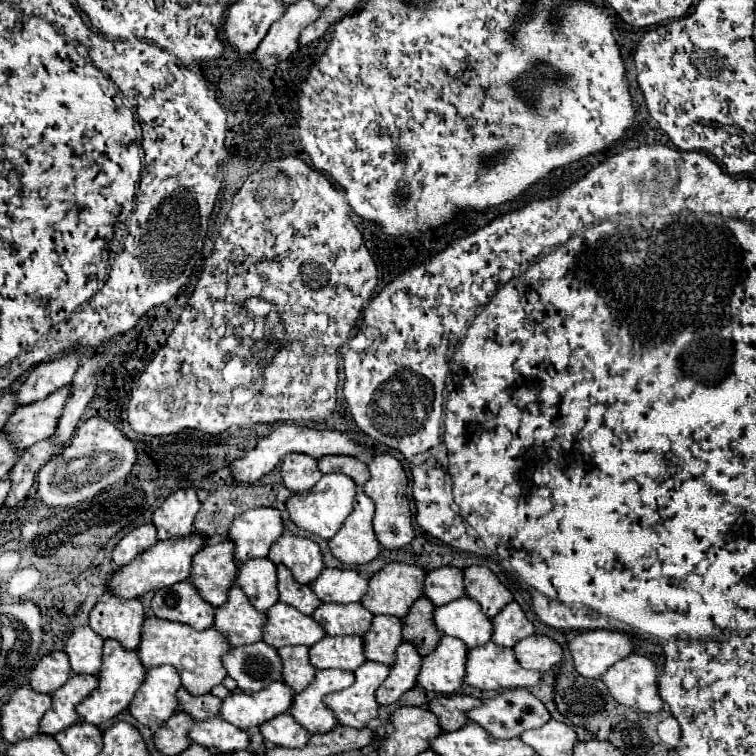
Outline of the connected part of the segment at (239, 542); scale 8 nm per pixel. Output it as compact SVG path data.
M256 508L240 514L228 528L228 538L234 542L234 560L266 558L272 540L282 532L282 518L276 508Z

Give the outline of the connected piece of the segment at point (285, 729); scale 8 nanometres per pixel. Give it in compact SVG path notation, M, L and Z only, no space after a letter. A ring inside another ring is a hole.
M280 714L260 724L258 730L264 736L266 744L284 748L304 748L310 738L310 734L304 732L304 728L300 728L300 724L296 724L296 720L292 720L292 716L288 714Z

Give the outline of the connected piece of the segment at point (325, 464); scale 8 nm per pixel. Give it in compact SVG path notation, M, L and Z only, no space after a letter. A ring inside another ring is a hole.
M324 456L318 460L318 468L322 474L328 474L328 472L346 474L348 478L354 480L358 488L362 488L370 478L368 466L354 456Z

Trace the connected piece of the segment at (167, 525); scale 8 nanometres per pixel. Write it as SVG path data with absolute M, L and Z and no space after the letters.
M180 488L172 492L152 514L152 524L158 530L158 540L190 536L194 532L194 516L198 508L200 502L192 488Z

